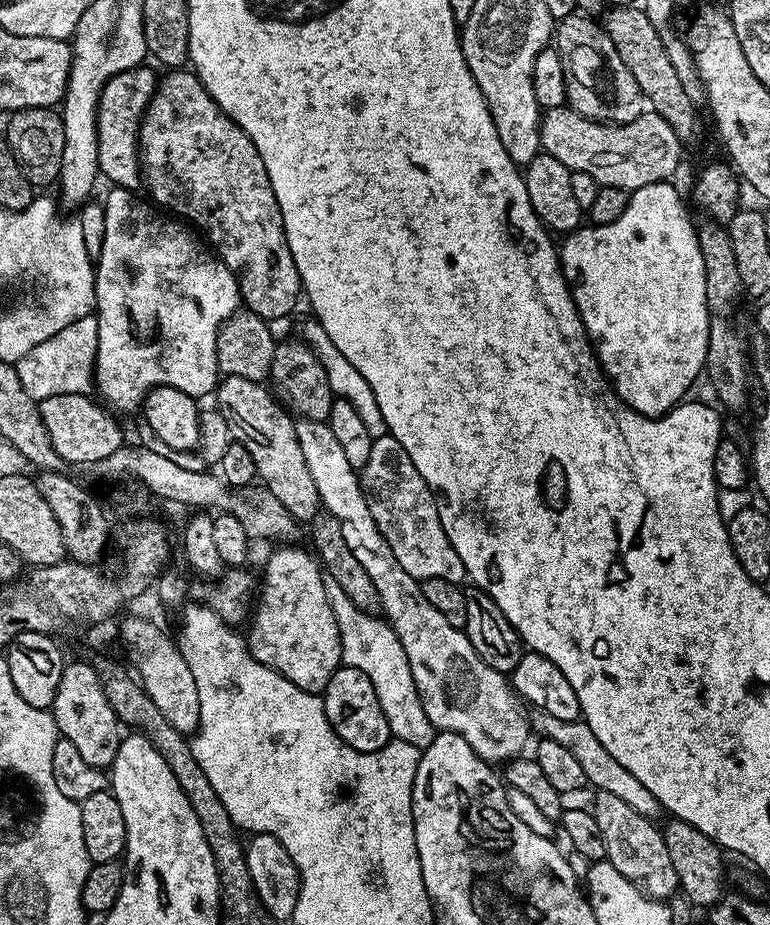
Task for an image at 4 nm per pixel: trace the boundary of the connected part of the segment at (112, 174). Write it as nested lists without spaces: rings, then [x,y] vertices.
[[[139,66],[136,68],[128,69],[124,73],[118,73],[117,76],[110,77],[107,84],[104,86],[100,92],[100,101],[97,104],[97,138],[98,138],[98,162],[100,163],[100,173],[99,175],[107,182],[109,185],[118,188],[130,188],[133,190],[139,189],[142,184],[142,173],[140,171],[140,123],[144,120],[144,111],[148,108],[148,104],[152,101],[152,96],[156,92],[156,86],[158,83],[158,76],[155,76],[147,66]]]

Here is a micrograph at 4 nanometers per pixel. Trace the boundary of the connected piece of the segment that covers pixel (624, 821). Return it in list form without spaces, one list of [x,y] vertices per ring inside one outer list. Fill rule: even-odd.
[[[596,792],[594,798],[596,801],[590,804],[590,810],[594,814],[594,819],[598,822],[598,827],[602,829],[602,838],[606,838],[606,858],[630,882],[634,882],[643,890],[647,896],[654,900],[667,901],[668,896],[677,895],[680,883],[678,874],[674,874],[674,862],[670,862],[670,850],[666,850],[663,831],[653,821],[647,820],[638,810],[630,810],[622,798],[614,798],[614,794],[605,792]]]

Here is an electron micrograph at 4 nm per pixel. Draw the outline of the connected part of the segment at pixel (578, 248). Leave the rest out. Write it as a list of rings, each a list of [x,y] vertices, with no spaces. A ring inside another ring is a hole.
[[[661,182],[642,186],[629,195],[626,210],[622,210],[622,218],[614,218],[609,224],[595,226],[581,226],[574,232],[569,232],[563,237],[564,245],[559,245],[560,269],[572,291],[574,306],[582,318],[584,328],[588,332],[588,339],[594,345],[596,359],[600,361],[605,377],[612,385],[612,391],[619,396],[622,403],[628,408],[633,408],[638,414],[653,418],[662,416],[685,399],[684,396],[692,388],[696,379],[701,379],[705,371],[704,363],[708,353],[708,307],[706,306],[706,266],[702,262],[702,250],[698,246],[696,237],[697,225],[692,224],[692,216],[688,213],[689,205],[680,197],[678,189],[672,182]]]

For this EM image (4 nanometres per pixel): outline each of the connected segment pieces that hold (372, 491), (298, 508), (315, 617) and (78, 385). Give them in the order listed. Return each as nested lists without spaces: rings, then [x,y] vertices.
[[[390,435],[375,437],[366,466],[358,473],[374,522],[406,573],[418,581],[446,578],[446,582],[463,585],[466,577],[462,558],[458,558],[454,546],[450,546],[450,538],[446,538],[446,530],[442,530],[442,518],[438,518],[429,481],[424,481],[425,473],[410,462],[410,454],[402,450],[402,442]]]
[[[224,376],[217,383],[214,389],[214,397],[218,403],[221,416],[226,420],[228,435],[233,441],[242,446],[250,453],[250,458],[254,458],[254,466],[259,483],[268,491],[271,496],[278,498],[282,506],[298,522],[311,522],[321,515],[322,507],[318,496],[318,489],[314,486],[313,477],[309,473],[305,459],[302,456],[302,449],[298,442],[298,435],[295,433],[296,420],[290,415],[288,408],[284,407],[261,381],[250,380],[248,378],[238,378],[237,376]]]
[[[280,548],[269,554],[264,564],[264,580],[262,576],[258,584],[258,603],[250,616],[252,629],[246,632],[246,643],[250,655],[262,662],[262,666],[270,666],[270,670],[282,674],[302,690],[320,694],[341,667],[340,635],[334,610],[330,610],[330,598],[326,598],[325,573],[307,552],[300,548]]]
[[[94,314],[83,316],[65,329],[45,339],[39,346],[24,354],[15,364],[22,388],[32,400],[41,401],[57,394],[82,393],[89,395],[94,386],[98,348],[98,322]]]

